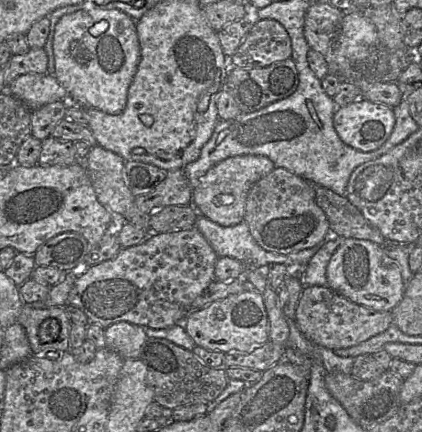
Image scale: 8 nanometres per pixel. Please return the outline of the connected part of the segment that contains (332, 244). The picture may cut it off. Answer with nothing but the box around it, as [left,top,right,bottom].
[302,235,345,286]

